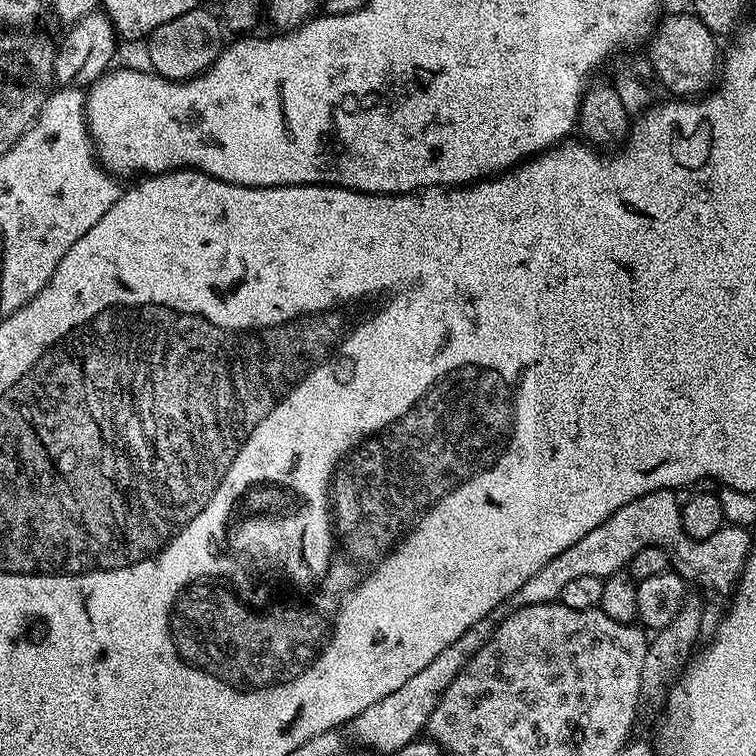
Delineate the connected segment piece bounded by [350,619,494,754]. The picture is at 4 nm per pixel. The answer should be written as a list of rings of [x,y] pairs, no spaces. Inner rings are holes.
[[[491,619],[480,620],[470,626],[470,630],[466,630],[466,634],[458,638],[458,642],[446,646],[446,650],[442,650],[438,658],[433,658],[426,665],[426,670],[418,670],[418,674],[398,686],[394,694],[386,694],[386,698],[378,698],[374,706],[366,706],[366,710],[362,710],[362,714],[358,714],[350,722],[350,729],[356,735],[355,743],[365,750],[373,748],[376,752],[394,754],[417,739],[427,729],[430,714],[434,714],[434,706],[438,706],[450,682],[454,682],[454,678],[464,669],[470,657],[491,638],[493,627]]]

